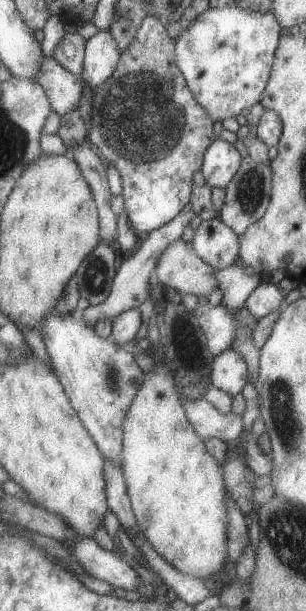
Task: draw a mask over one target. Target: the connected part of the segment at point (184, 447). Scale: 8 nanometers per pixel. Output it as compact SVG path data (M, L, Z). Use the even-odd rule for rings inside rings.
M156 366L150 370L150 372L144 372L142 376L142 382L140 382L140 388L134 396L134 400L130 402L128 410L123 422L123 439L121 444L121 471L126 485L126 492L129 496L129 501L135 516L137 526L140 534L144 535L144 538L149 542L149 545L166 561L169 565L172 565L175 569L178 569L181 573L193 576L197 579L203 579L209 577L217 570L222 568L222 564L227 560L227 514L225 509L225 498L227 492L223 481L223 474L220 474L220 468L218 468L219 462L208 452L202 440L196 431L192 428L190 422L186 418L184 412L184 406L180 402L179 393L176 396L176 390L174 390L174 382L168 374L168 370L164 366Z

